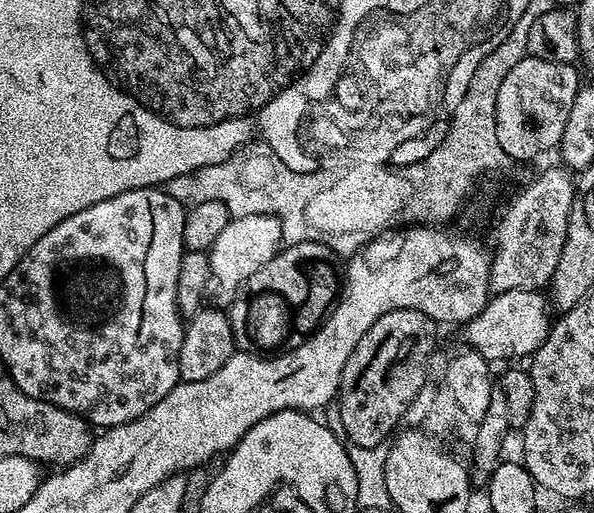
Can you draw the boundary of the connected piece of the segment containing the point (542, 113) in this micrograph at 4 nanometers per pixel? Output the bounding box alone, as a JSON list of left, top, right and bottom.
[497,55,574,161]

